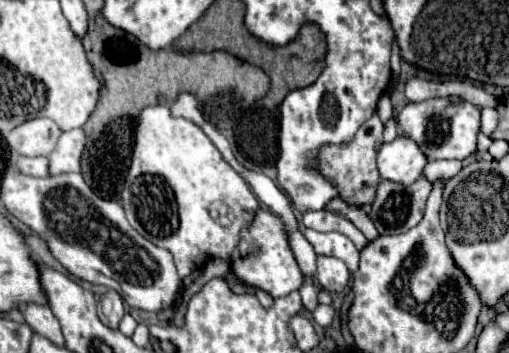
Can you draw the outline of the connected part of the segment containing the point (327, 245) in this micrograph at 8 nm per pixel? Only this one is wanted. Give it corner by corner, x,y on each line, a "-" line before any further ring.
307,228
305,238
313,244
317,254
335,256
335,258
343,260
351,272
357,272
359,250
355,248
355,244
347,236
343,236
339,232
317,232
317,230

